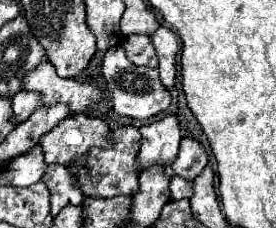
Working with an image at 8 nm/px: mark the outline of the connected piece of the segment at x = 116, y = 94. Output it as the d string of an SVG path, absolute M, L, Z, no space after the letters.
M112 46L110 50L106 50L104 62L102 62L102 78L106 80L106 92L108 92L106 98L110 102L110 108L120 116L146 120L146 118L166 110L170 104L170 94L162 86L162 82L158 78L158 70L156 68L138 68L138 66L130 64L122 46Z

